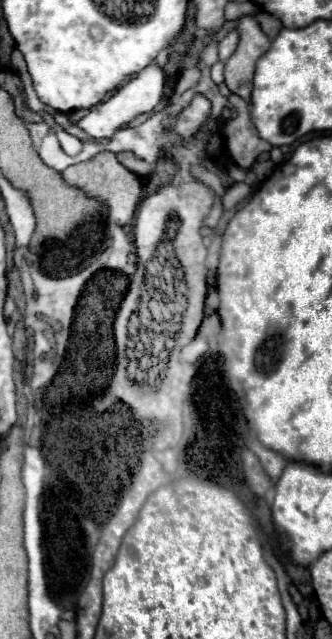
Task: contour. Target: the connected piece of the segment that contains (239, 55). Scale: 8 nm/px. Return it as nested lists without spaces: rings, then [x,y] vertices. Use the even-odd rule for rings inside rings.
[[[241,16],[237,20],[239,44],[233,56],[225,62],[225,84],[231,92],[249,100],[253,88],[253,70],[257,58],[269,50],[271,40],[263,34],[259,22],[253,16]]]

